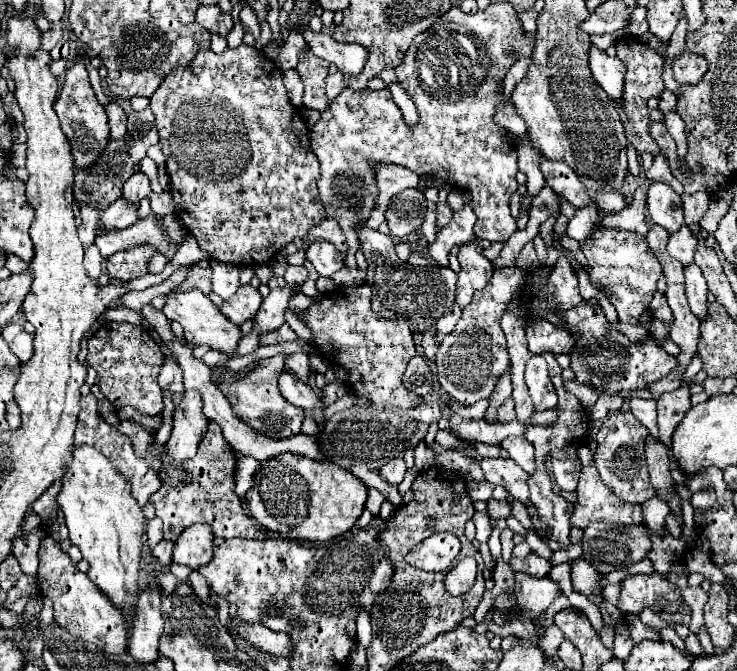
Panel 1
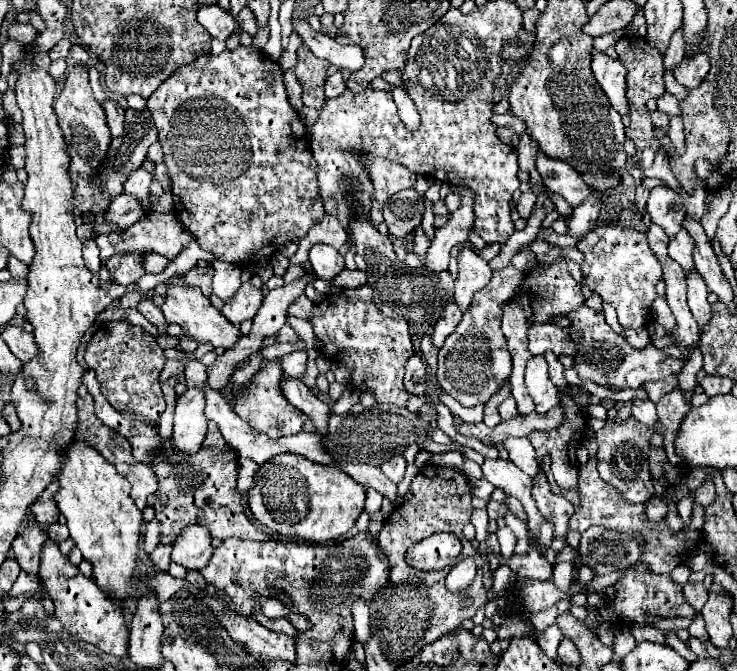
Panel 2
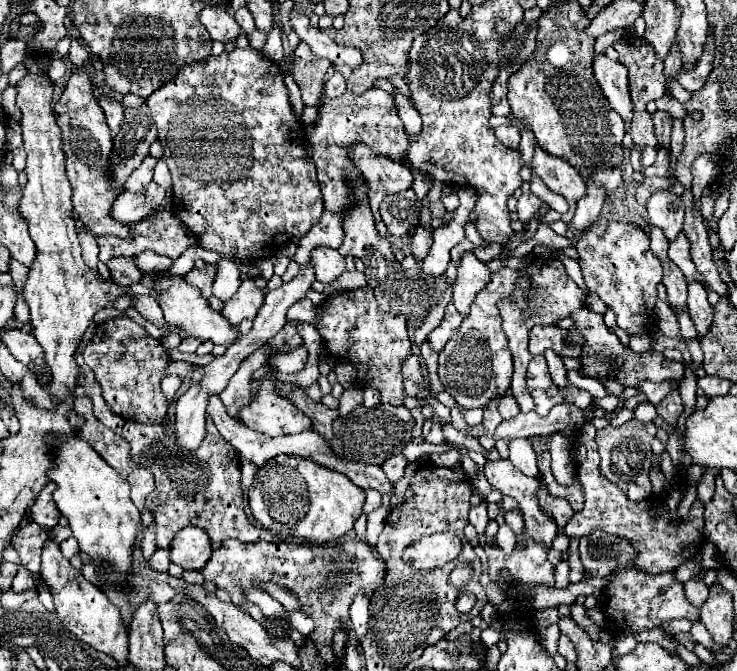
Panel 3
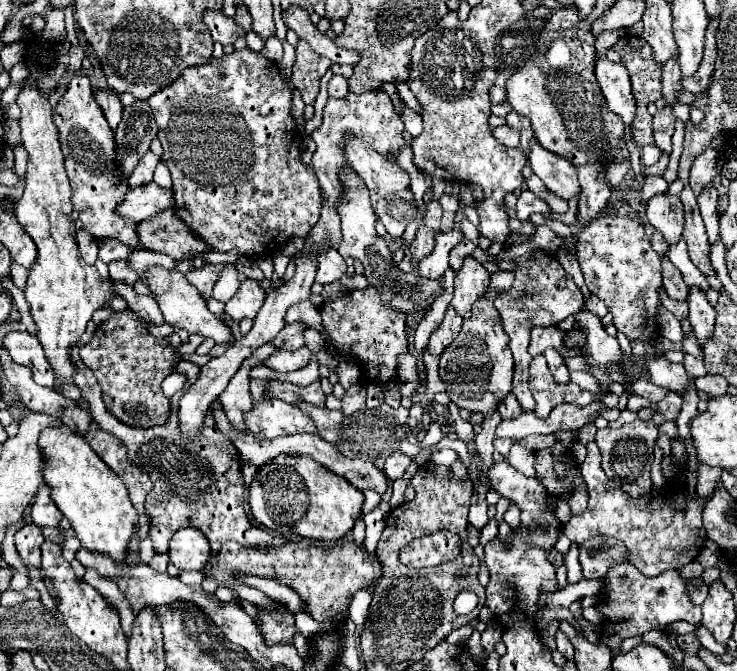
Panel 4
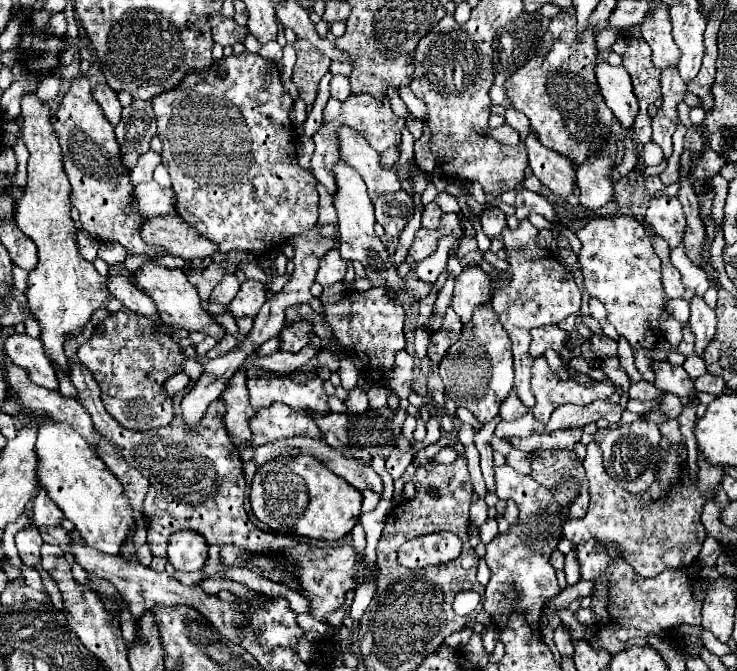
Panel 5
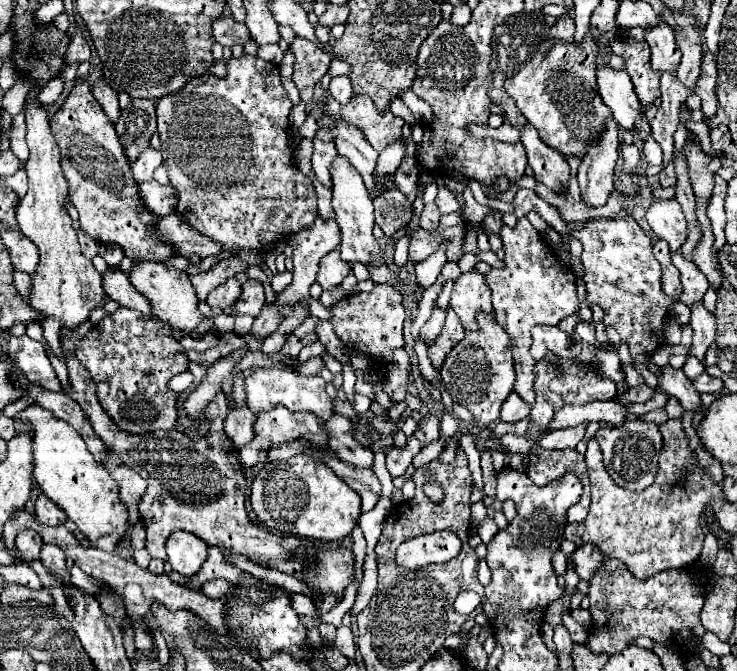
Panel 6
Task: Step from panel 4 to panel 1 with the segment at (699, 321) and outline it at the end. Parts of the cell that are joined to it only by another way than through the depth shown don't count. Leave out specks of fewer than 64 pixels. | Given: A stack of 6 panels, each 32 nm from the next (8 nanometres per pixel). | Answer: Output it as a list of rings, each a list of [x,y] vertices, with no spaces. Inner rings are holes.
[[[696,262],[686,266],[684,272],[686,272],[686,296],[688,296],[690,310],[702,320],[706,316],[706,292],[708,292],[706,280]]]

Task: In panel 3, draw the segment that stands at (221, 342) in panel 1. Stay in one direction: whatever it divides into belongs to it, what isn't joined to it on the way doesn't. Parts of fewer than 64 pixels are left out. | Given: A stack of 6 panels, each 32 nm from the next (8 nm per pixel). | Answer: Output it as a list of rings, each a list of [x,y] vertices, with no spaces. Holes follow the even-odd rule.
[[[164,276],[154,290],[160,294],[160,308],[164,312],[164,318],[168,324],[178,326],[180,330],[184,330],[188,336],[196,336],[202,342],[212,340],[214,344],[222,344],[222,346],[232,346],[238,338],[238,330],[216,310],[210,308],[208,300],[202,296],[202,292],[196,286],[190,286],[184,282],[182,276]]]

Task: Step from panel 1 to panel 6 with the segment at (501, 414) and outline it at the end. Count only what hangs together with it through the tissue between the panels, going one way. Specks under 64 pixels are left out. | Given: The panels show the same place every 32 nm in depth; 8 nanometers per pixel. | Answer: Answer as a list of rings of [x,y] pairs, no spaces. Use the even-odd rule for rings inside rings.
[[[510,392],[508,400],[502,404],[500,420],[504,420],[504,422],[516,422],[516,420],[526,418],[528,414],[530,414],[530,406],[516,392]]]

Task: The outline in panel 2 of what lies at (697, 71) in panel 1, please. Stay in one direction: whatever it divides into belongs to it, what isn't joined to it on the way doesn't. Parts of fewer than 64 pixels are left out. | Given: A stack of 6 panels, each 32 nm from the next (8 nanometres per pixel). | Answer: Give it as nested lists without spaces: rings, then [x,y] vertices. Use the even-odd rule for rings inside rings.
[[[696,54],[692,56],[692,60],[686,60],[684,56],[682,62],[674,68],[674,78],[686,88],[696,88],[700,86],[708,70],[710,70],[710,60],[706,54]]]

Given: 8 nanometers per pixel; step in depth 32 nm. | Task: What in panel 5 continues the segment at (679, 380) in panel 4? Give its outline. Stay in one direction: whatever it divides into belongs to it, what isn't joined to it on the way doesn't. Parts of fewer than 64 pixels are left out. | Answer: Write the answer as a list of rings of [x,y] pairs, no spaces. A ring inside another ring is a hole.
[[[664,360],[664,362],[652,362],[650,368],[656,376],[654,384],[664,392],[676,394],[682,400],[682,404],[688,404],[690,398],[696,394],[694,382],[690,380],[690,376],[682,366],[672,366],[668,360]]]

